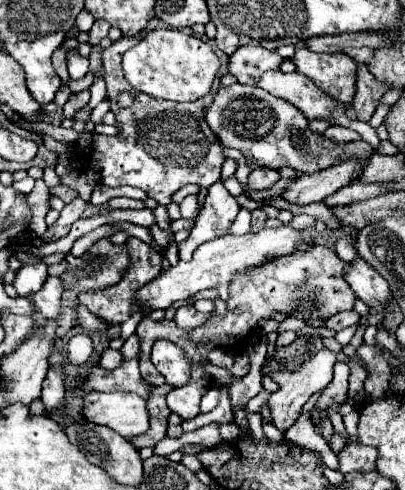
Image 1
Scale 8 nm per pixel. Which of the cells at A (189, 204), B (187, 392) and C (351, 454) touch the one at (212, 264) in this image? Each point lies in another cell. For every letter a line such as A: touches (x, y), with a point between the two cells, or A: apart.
A: apart
B: touches (255, 267)
C: apart

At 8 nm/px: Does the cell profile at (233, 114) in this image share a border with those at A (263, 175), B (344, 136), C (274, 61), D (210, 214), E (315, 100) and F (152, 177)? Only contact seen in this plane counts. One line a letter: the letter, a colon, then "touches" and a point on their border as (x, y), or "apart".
A: touches (268, 168)
B: touches (338, 142)
C: touches (247, 84)
D: apart
E: touches (285, 100)
F: touches (205, 119)

